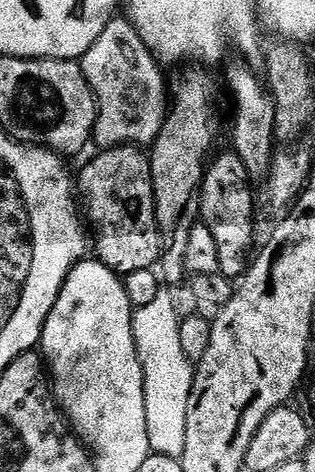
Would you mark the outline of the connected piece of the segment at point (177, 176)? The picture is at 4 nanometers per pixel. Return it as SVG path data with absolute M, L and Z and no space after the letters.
M185 65L167 83L171 96L165 124L159 137L151 145L149 164L155 197L155 217L161 238L161 262L159 275L169 283L184 284L187 279L183 257L187 253L187 241L191 229L201 217L201 182L205 180L205 168L213 147L213 134L217 127L213 124L213 91L204 70L193 65Z

